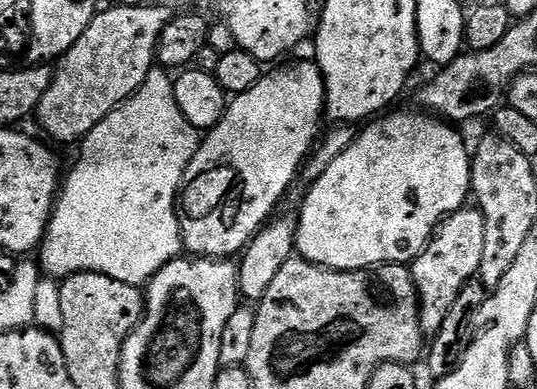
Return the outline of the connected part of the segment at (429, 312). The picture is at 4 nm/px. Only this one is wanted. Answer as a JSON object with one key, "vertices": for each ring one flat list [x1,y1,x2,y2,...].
{"vertices":[[461,208,448,215,420,255,410,262,420,301,420,323,428,336,440,331,442,320,446,320,446,312,454,308,454,300,458,300,462,288,480,272,482,247,486,244,486,220,478,208,468,209]]}

